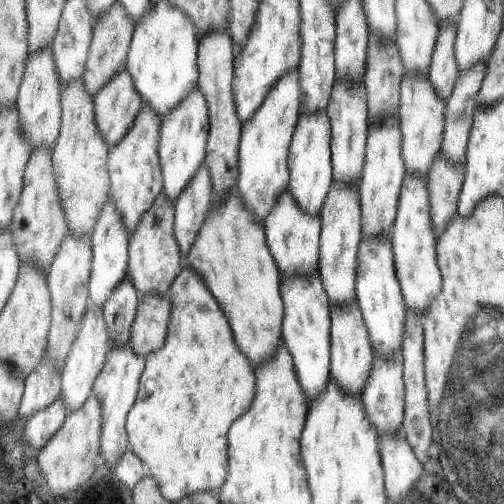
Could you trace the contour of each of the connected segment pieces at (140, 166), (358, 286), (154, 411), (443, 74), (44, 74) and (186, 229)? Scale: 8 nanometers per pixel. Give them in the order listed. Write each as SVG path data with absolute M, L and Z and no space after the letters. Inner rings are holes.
M142 102L142 107L128 134L112 146L108 166L111 172L111 198L119 207L120 214L127 222L131 234L138 228L140 221L151 208L159 194L163 192L163 170L159 158L159 138L162 131L162 118Z
M362 235L356 264L355 302L359 303L360 310L363 311L364 322L372 338L372 346L376 348L376 354L388 358L388 354L401 350L407 324L406 302L399 284L390 236L364 240Z
M183 264L168 293L172 308L166 344L160 352L150 352L145 357L146 368L139 385L140 402L135 401L126 426L132 440L130 450L148 466L150 476L160 480L164 498L168 498L168 502L178 502L184 496L224 486L228 476L226 434L232 422L246 414L254 400L254 370L248 358L234 346L230 326L201 274Z
M450 20L448 24L439 24L438 43L435 45L430 72L427 74L445 102L459 76L459 64L455 56L457 26L457 20Z
M52 43L40 52L34 52L28 61L27 74L20 85L20 96L16 110L20 114L20 123L23 124L24 134L28 134L28 142L32 147L53 148L58 140L59 130L62 128L62 94L63 79L60 78L56 67L55 52L52 51Z
M206 161L199 168L194 180L174 200L175 204L175 238L182 250L182 258L190 252L192 242L198 236L202 222L208 216L212 200L212 182Z

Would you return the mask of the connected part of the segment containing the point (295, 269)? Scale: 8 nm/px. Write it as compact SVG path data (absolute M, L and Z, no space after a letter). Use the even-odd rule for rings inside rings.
M290 190L280 194L275 208L264 220L267 228L267 246L280 264L280 270L284 272L284 278L292 276L310 276L319 269L319 245L322 239L322 220L319 214L312 214L304 210Z

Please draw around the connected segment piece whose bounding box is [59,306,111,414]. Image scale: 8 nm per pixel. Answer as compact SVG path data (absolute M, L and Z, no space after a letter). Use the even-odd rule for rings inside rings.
M90 306L78 326L78 334L76 340L70 348L70 354L64 362L62 369L62 384L59 398L62 398L68 414L79 410L86 404L87 398L91 396L91 390L95 386L95 381L98 380L99 374L102 372L104 365L107 364L107 356L111 352L111 336L107 320L105 318L103 308Z

